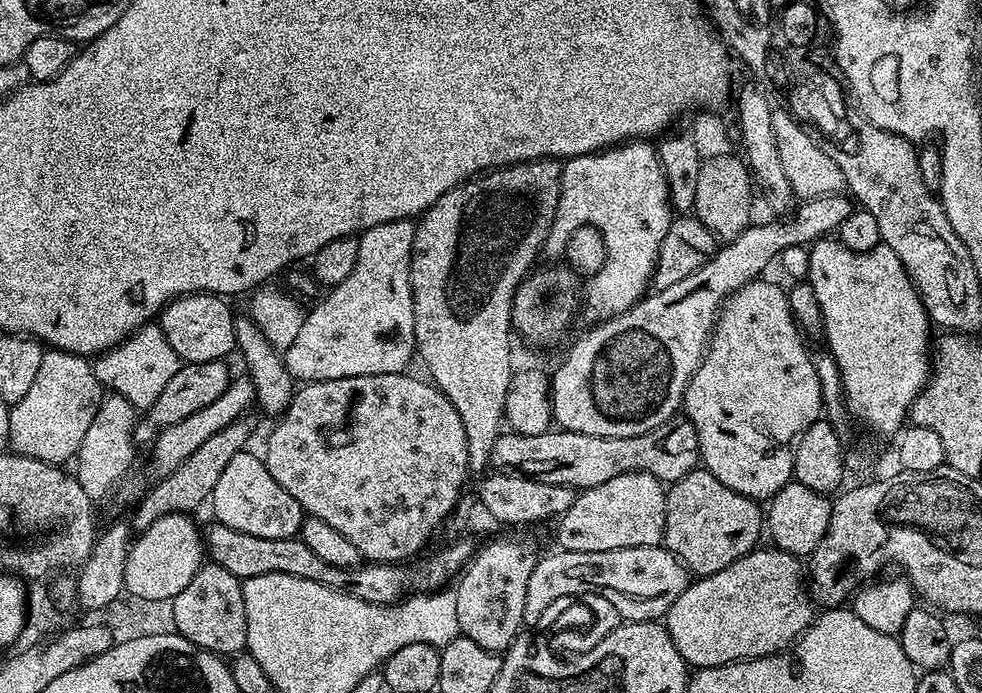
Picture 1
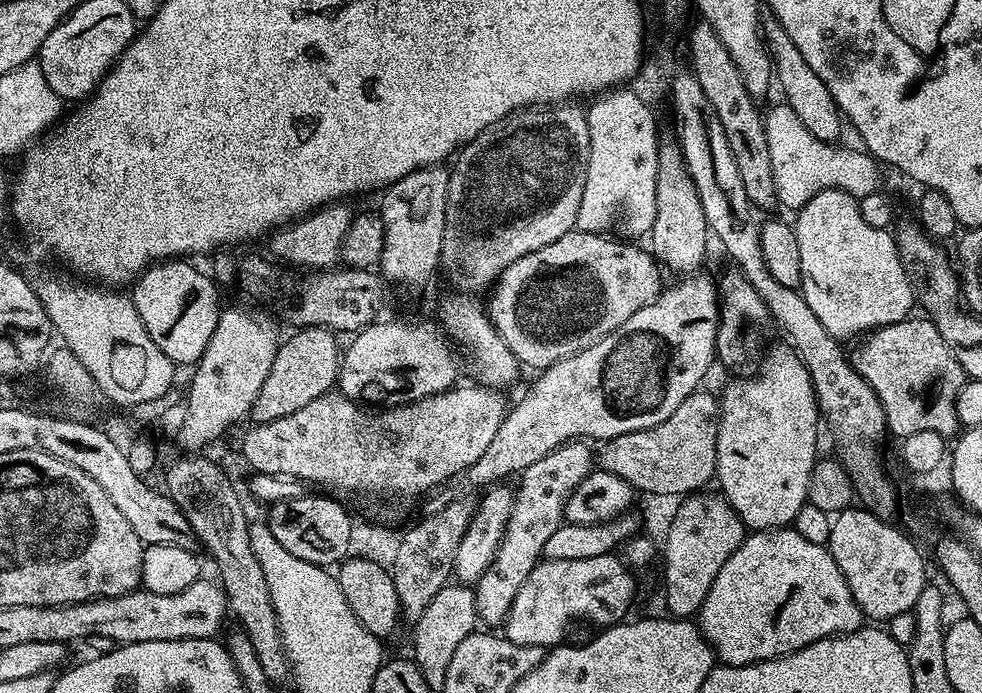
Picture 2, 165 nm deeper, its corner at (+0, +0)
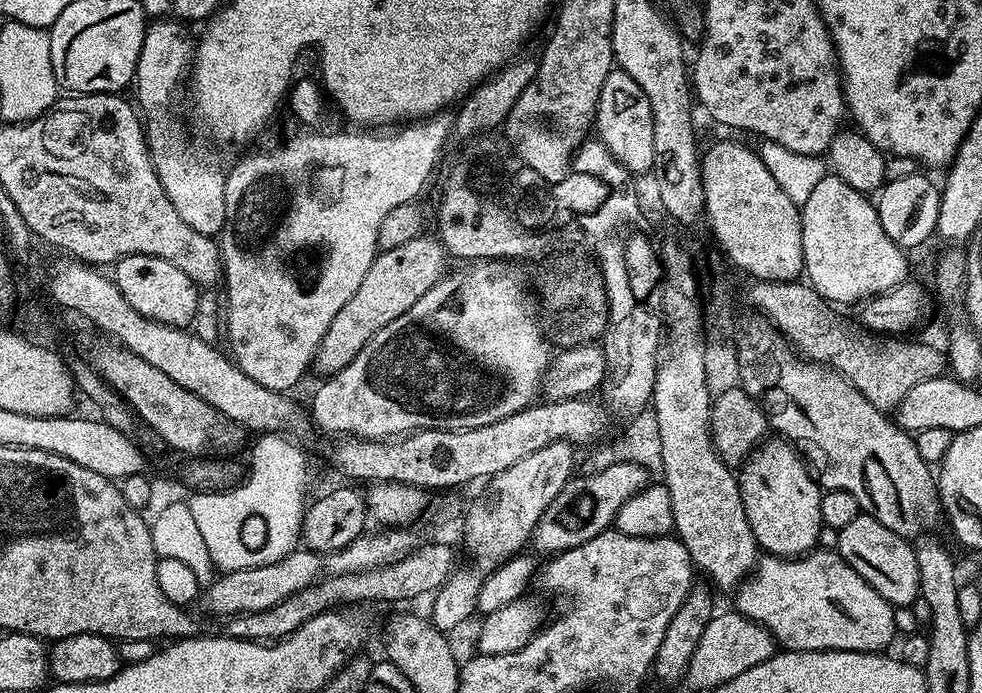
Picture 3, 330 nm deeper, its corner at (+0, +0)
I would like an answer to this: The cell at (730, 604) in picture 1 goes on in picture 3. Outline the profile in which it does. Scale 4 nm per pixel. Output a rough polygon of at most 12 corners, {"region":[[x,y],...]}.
{"region":[[836,550],[761,555],[735,611],[789,652],[878,652],[896,608]]}

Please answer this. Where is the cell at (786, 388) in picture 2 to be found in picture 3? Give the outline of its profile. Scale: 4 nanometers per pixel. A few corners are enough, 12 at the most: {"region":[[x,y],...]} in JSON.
{"region":[[787,440],[739,469],[742,506],[767,555],[820,542],[822,489]]}

